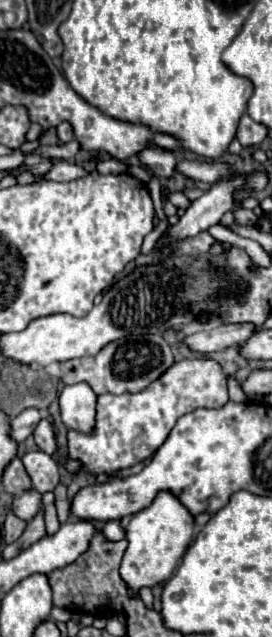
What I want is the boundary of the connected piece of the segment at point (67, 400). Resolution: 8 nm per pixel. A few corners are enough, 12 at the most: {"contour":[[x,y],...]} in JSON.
{"contour":[[86,382],[64,386],[66,428],[94,428],[96,394]]}

